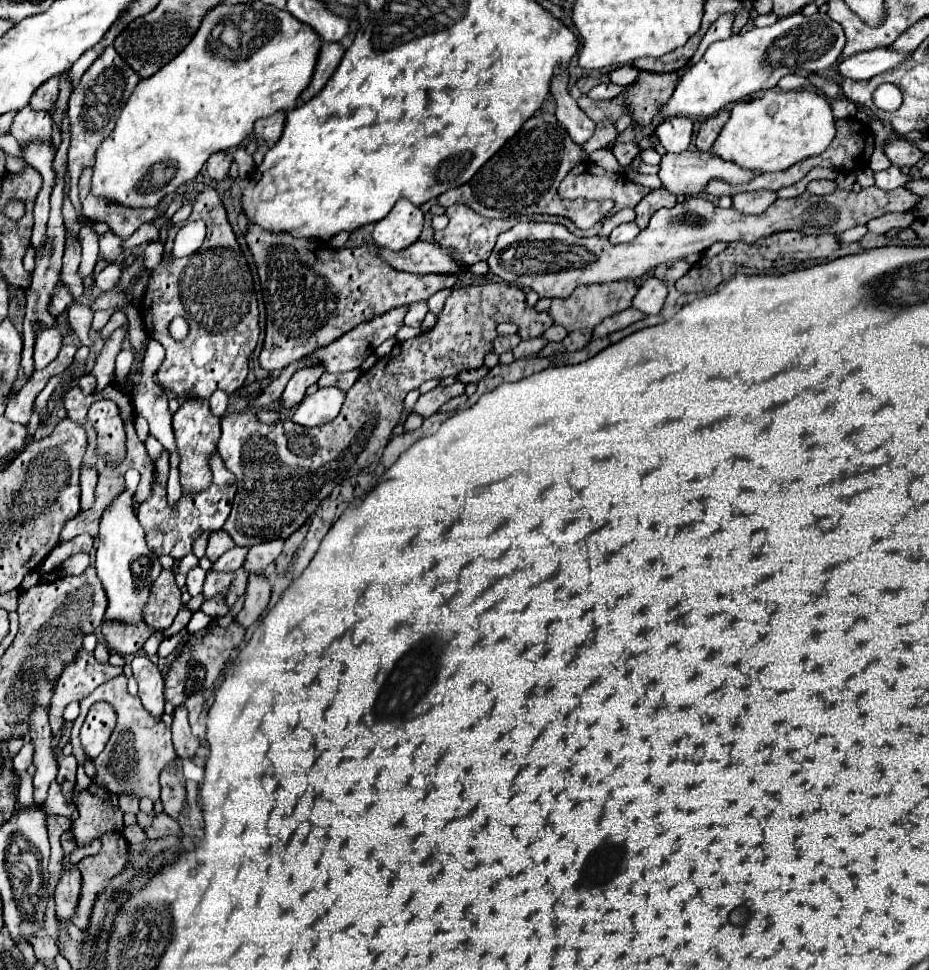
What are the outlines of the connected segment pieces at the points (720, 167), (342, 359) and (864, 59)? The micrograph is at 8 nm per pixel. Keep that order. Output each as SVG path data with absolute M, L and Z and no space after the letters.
M683 151L679 155L667 153L661 159L659 165L659 179L663 187L673 193L673 195L683 195L683 197L701 197L705 195L705 185L713 179L721 179L727 185L743 185L755 179L757 173L751 169L741 169L739 165L733 165L731 161L721 161L721 157L711 155L709 151Z
M405 305L405 307L397 307L397 309L391 309L389 313L383 313L383 315L375 317L373 321L367 321L367 323L357 325L355 329L351 329L349 333L345 333L343 337L339 337L339 339L333 341L331 345L327 345L325 349L319 349L313 357L309 357L309 361L325 365L325 371L329 371L329 373L343 373L343 371L359 369L361 363L363 363L371 353L375 353L375 349L377 349L383 341L395 337L395 333L397 333L397 331L401 329L401 325L403 325L403 317L405 317L407 311L409 311L407 305Z
M877 47L877 49L865 51L865 53L847 57L839 65L837 71L845 79L847 77L849 79L871 79L879 73L891 71L893 67L903 63L907 57L911 57L911 53L901 53L901 51L895 51L893 47Z

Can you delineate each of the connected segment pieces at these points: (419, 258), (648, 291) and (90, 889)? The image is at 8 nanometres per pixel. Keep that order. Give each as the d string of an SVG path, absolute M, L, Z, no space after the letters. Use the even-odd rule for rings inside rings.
M415 241L413 245L401 249L401 251L391 251L385 247L377 247L377 253L385 263L389 263L397 271L407 271L407 273L457 273L459 263L453 261L453 251L445 249L437 243L429 241Z
M651 279L651 281L645 281L637 295L633 297L633 309L641 311L641 313L659 313L661 307L663 307L663 301L665 301L665 295L667 295L667 289L665 289L665 283L659 281L659 279Z
M115 831L105 833L101 841L103 841L103 849L99 855L85 857L77 863L83 875L83 887L81 887L81 901L73 917L73 923L79 929L89 927L97 897L105 891L105 887L113 881L113 877L125 869L129 861L129 843L121 833Z

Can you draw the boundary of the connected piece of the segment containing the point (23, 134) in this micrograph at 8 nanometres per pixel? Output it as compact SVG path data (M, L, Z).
M25 107L17 113L13 125L11 125L11 135L17 139L19 145L29 145L31 141L51 141L53 137L53 121L49 113L45 111L33 111L31 107Z

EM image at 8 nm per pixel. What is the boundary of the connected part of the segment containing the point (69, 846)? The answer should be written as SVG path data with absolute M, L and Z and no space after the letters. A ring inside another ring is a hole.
M70 830L64 832L61 835L60 842L61 842L61 846L63 848L63 851L64 851L63 864L67 868L76 867L75 864L72 864L70 862L70 858L69 858L70 853L73 852L75 850L75 848L77 847L75 839L73 837L73 834L71 833Z

